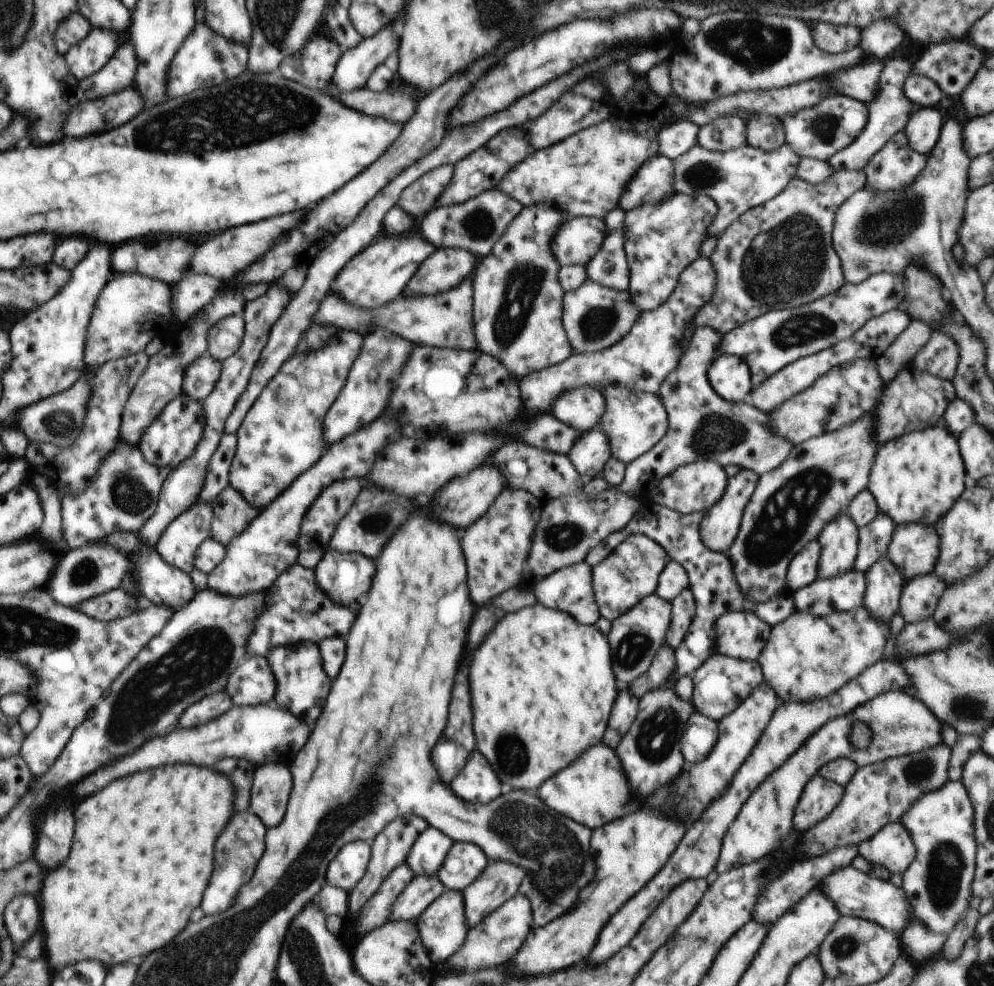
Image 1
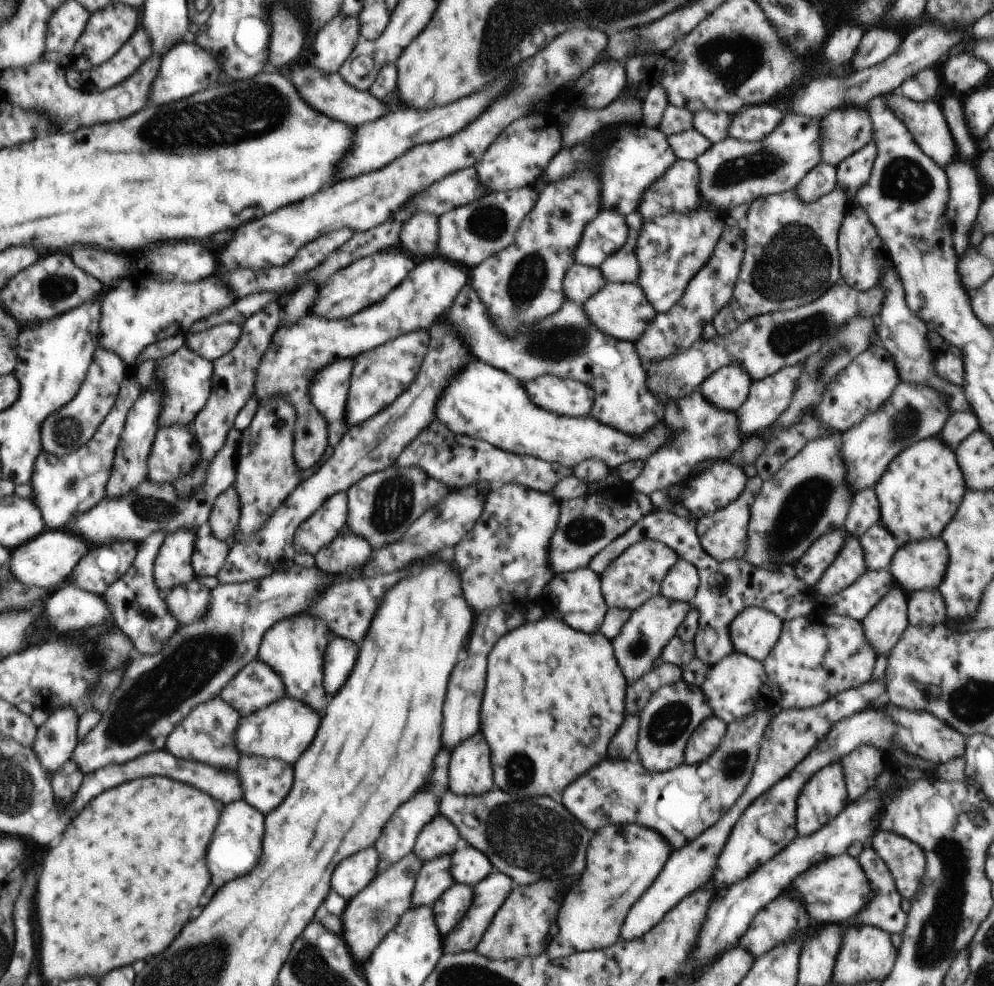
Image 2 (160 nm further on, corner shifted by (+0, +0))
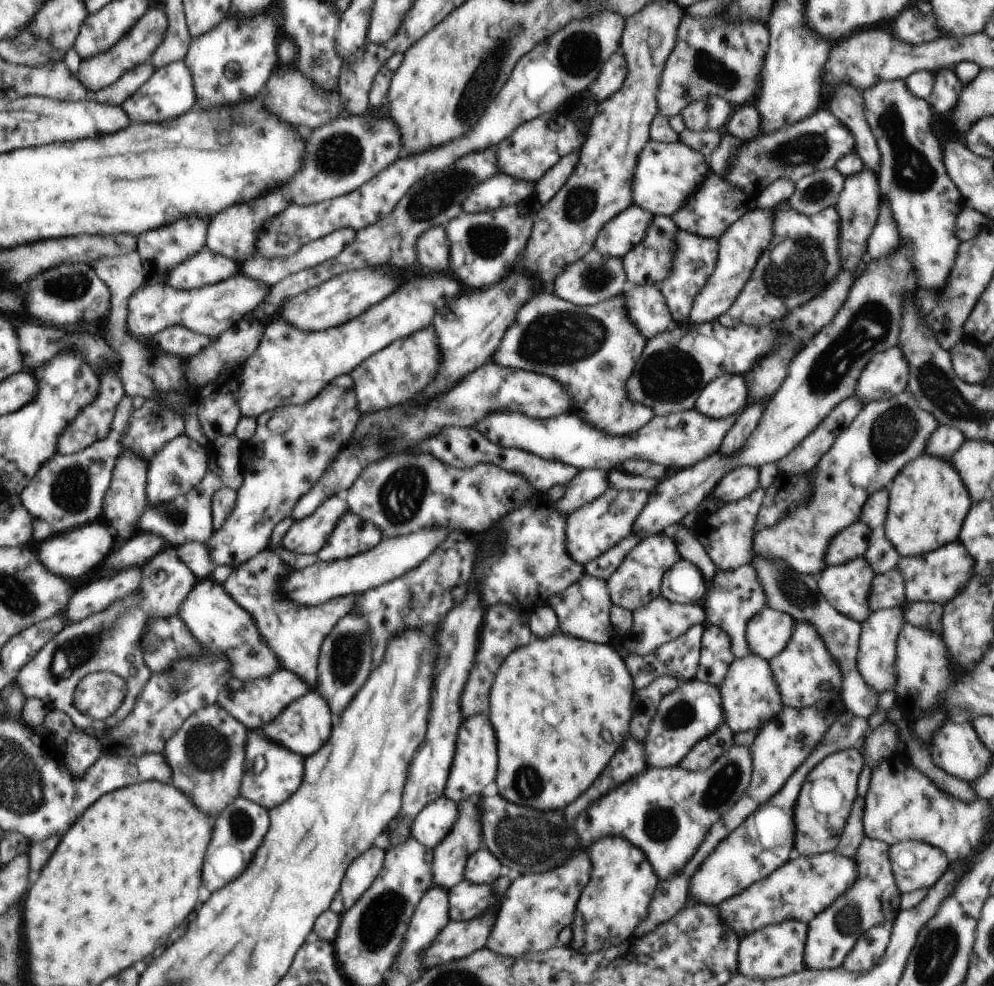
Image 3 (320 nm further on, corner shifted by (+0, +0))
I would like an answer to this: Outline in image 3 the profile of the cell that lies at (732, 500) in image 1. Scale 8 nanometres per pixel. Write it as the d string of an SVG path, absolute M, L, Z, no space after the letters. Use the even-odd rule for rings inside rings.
M758 486L758 488L754 488L752 494L748 494L745 498L725 504L714 512L701 515L695 533L718 571L733 571L751 564L754 555L753 540L758 528L757 514L764 498L765 489Z

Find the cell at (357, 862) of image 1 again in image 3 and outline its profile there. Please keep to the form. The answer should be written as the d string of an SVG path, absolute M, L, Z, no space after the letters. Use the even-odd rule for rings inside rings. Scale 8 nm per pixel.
M372 846L368 852L364 852L360 858L356 858L350 868L346 870L346 876L342 880L342 902L345 910L348 910L354 902L366 892L376 880L385 859L385 851Z

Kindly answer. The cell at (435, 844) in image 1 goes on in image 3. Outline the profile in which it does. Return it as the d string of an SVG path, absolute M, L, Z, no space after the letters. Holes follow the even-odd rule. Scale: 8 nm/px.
M444 795L418 814L411 826L411 837L435 849L454 828L460 816L459 806Z

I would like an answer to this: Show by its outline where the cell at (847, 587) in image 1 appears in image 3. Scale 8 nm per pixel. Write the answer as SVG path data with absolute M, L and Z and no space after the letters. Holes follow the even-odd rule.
M898 568L875 575L867 604L872 611L906 606L905 580Z

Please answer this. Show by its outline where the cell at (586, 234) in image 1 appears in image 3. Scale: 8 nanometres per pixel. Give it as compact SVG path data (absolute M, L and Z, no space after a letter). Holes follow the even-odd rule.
M638 206L626 208L600 230L594 250L602 254L602 258L622 258L642 242L650 220L652 214L646 210Z

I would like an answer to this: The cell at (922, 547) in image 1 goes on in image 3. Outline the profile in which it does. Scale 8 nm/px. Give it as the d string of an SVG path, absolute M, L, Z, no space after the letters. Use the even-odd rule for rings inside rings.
M952 542L923 555L901 557L897 568L905 580L907 603L930 601L944 605L958 594L958 590L966 588L973 577L975 564L972 557L968 558L966 548L960 542Z

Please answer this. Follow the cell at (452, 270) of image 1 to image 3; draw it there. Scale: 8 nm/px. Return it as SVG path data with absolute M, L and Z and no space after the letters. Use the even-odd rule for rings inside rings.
M446 276L414 278L357 318L330 330L300 332L276 320L265 327L262 340L242 367L238 408L241 416L258 418L268 410L301 407L313 400L334 378L350 375L354 368L394 340L428 326L434 314L456 296L460 284Z

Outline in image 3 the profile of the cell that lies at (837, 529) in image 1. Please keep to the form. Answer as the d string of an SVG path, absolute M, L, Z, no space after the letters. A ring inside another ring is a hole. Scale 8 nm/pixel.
M862 557L841 565L830 565L816 579L819 591L838 612L861 624L872 612L867 599L875 575Z

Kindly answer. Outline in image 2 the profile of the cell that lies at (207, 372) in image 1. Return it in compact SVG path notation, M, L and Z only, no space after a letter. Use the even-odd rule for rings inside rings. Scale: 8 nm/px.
M187 346L160 360L156 360L154 378L164 384L164 406L162 406L162 426L192 425L194 418L201 412L208 401L211 392L213 364L198 356Z

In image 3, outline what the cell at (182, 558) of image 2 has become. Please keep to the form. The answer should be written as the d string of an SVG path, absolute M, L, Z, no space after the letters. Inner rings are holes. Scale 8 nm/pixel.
M168 546L165 550L160 550L154 558L142 565L142 582L138 592L116 600L106 610L90 618L74 622L72 626L66 625L18 672L14 684L21 687L26 698L36 698L48 709L58 709L66 713L78 729L88 728L95 730L97 734L116 726L116 722L120 724L132 712L138 698L145 691L146 682L153 677L144 650L140 646L144 645L144 635L150 618L177 617L186 598L196 588L197 582L197 576L189 570L188 564L182 562L178 548ZM100 671L120 676L122 680L126 680L128 688L122 706L106 720L85 716L74 706L74 690L80 680L89 673Z

